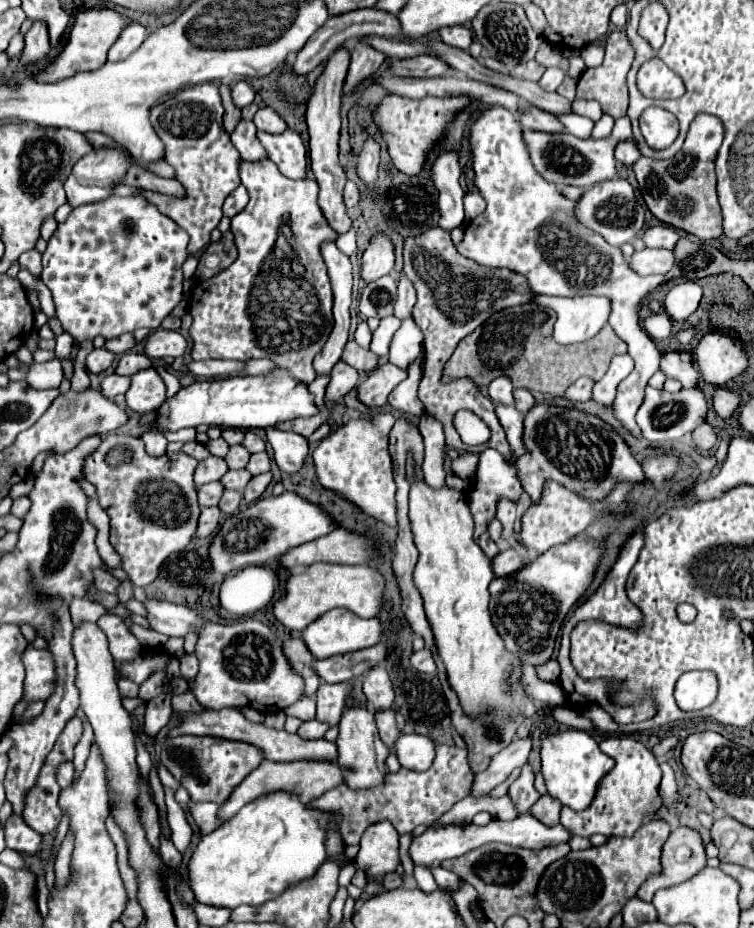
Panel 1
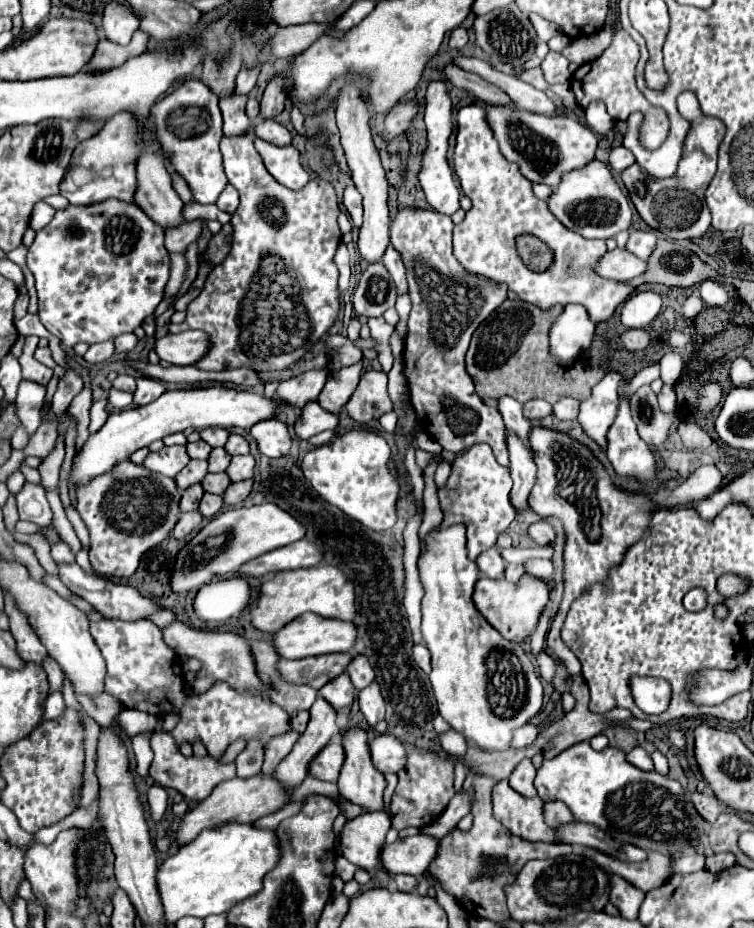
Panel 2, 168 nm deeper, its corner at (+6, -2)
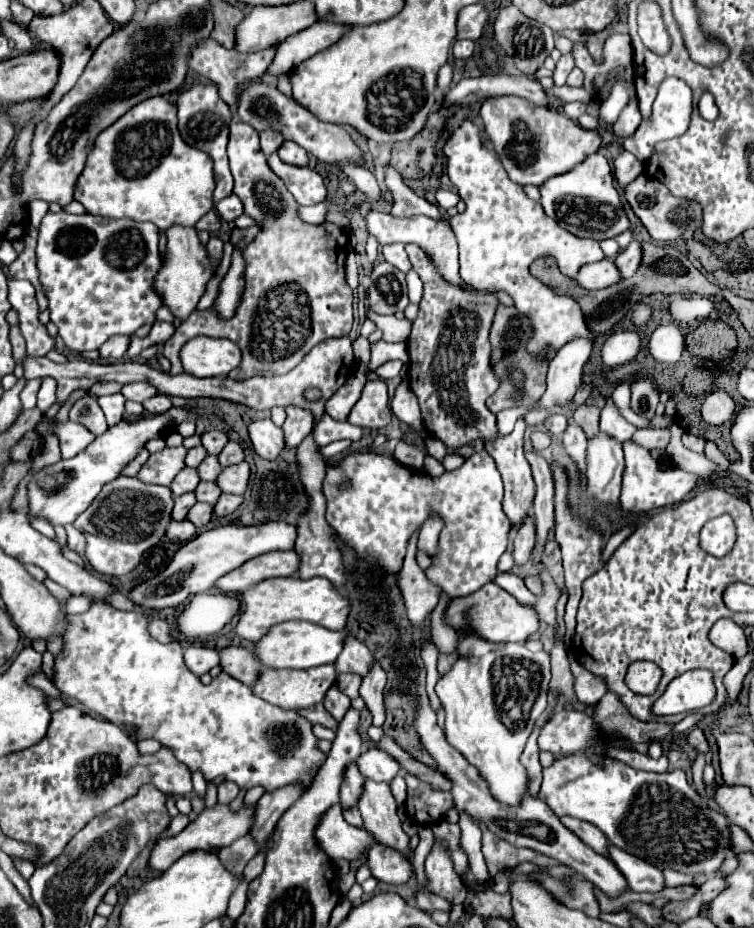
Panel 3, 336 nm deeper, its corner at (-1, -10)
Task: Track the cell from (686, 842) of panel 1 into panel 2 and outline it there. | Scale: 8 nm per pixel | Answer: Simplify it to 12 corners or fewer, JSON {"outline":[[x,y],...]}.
{"outline":[[595,848],[583,854],[643,892],[671,878],[675,856],[649,852],[625,862]]}

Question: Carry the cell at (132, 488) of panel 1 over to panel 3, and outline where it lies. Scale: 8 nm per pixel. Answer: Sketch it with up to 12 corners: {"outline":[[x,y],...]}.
{"outline":[[118,476],[74,520],[84,558],[132,572],[170,524],[172,494]]}

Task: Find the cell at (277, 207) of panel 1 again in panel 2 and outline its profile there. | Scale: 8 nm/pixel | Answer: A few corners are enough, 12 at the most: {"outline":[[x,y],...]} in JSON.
{"outline":[[223,138],[233,246],[183,324],[201,370],[283,370],[339,310],[339,202]]}

